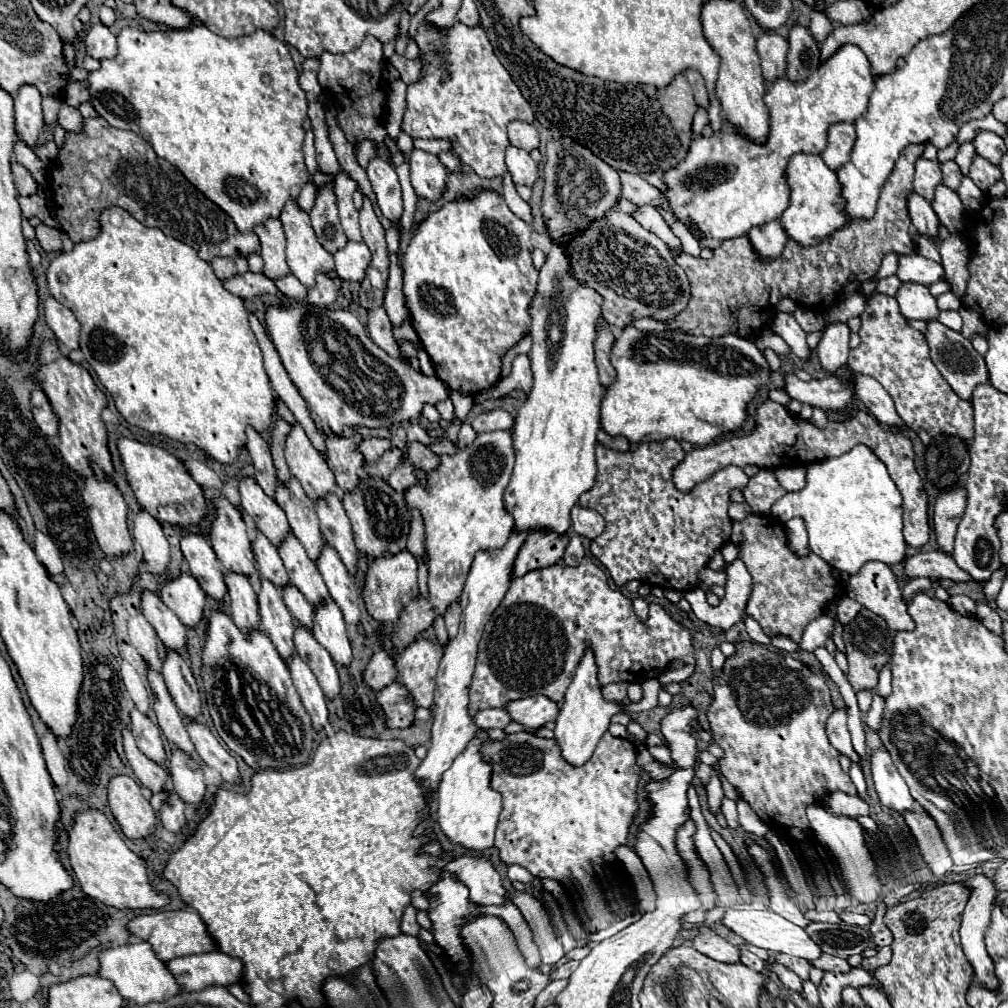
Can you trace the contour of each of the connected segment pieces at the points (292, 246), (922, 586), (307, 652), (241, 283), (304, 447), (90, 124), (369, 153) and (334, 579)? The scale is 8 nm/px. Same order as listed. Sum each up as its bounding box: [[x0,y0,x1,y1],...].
[[280,202,334,286],[904,578,932,600],[294,626,340,698],[222,272,284,298],[286,424,336,502],[50,118,260,262],[358,138,378,168],[316,544,360,626]]

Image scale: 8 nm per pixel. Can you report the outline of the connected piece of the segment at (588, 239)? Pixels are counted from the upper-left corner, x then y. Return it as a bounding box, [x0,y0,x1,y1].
[568,210,690,328]

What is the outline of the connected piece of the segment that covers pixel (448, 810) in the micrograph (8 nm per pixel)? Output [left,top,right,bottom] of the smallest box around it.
[436,738,502,852]

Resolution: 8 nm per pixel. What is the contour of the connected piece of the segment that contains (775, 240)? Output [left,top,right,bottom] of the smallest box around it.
[748,222,788,260]

